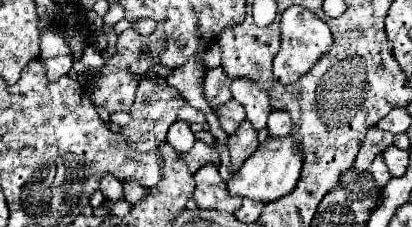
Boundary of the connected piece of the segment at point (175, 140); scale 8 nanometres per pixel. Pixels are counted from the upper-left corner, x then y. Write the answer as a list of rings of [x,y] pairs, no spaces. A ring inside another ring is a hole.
[[[177,120],[175,124],[171,124],[169,132],[167,132],[167,142],[177,150],[177,152],[189,152],[195,144],[195,134],[191,132],[189,124],[183,120]]]

